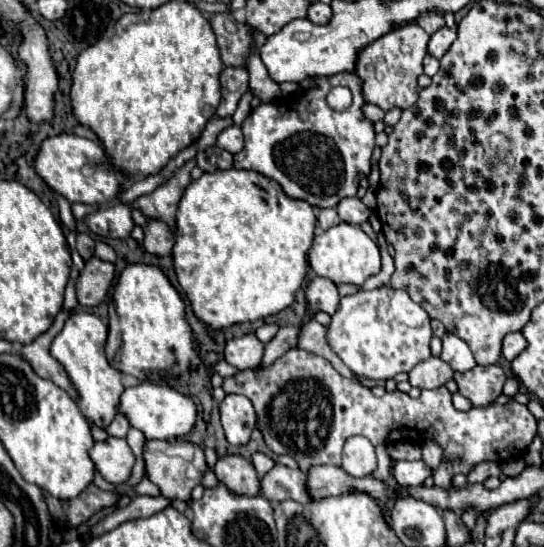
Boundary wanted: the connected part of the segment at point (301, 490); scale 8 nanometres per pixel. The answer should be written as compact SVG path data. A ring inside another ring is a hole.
M274 465L266 473L266 477L260 481L262 495L266 495L268 501L280 503L286 499L294 499L298 503L308 503L312 501L306 485L306 475L300 473L300 469L288 469L282 465Z

